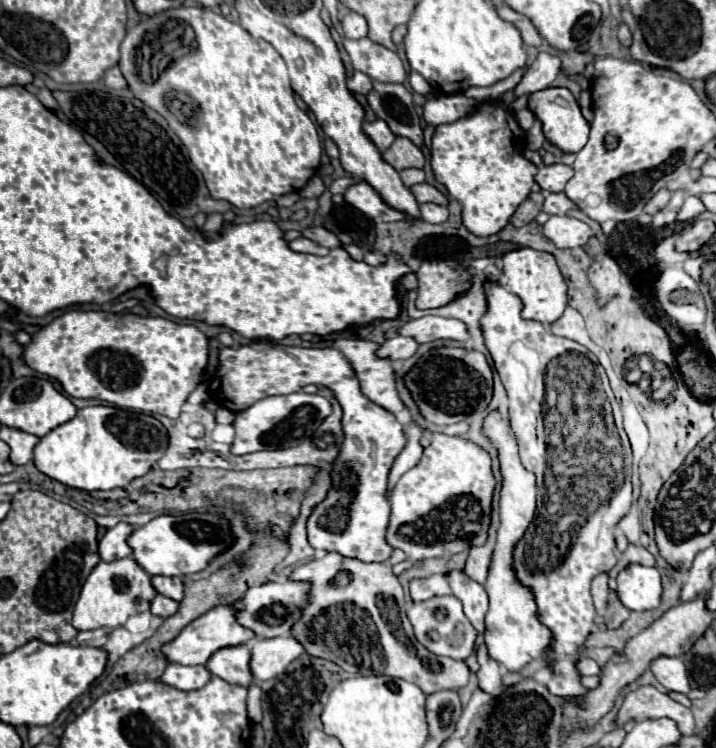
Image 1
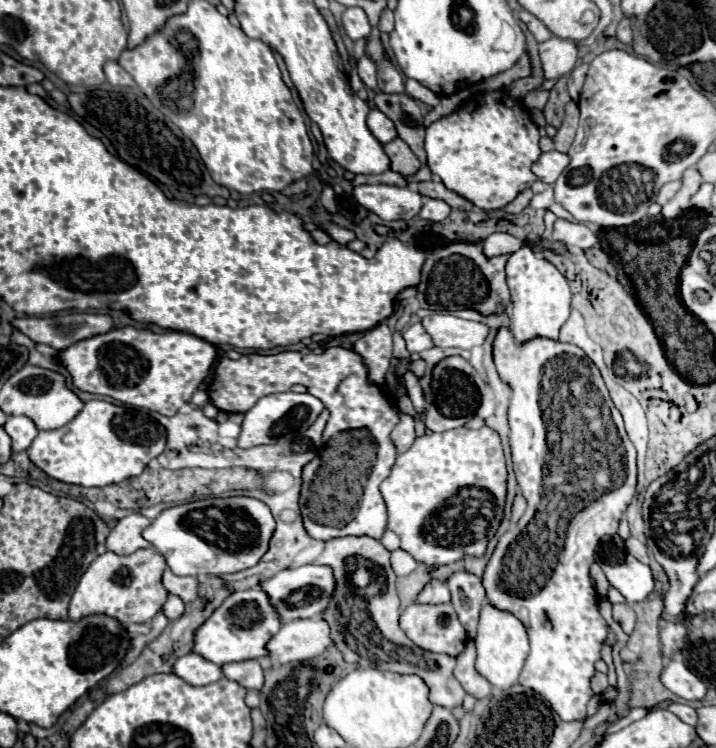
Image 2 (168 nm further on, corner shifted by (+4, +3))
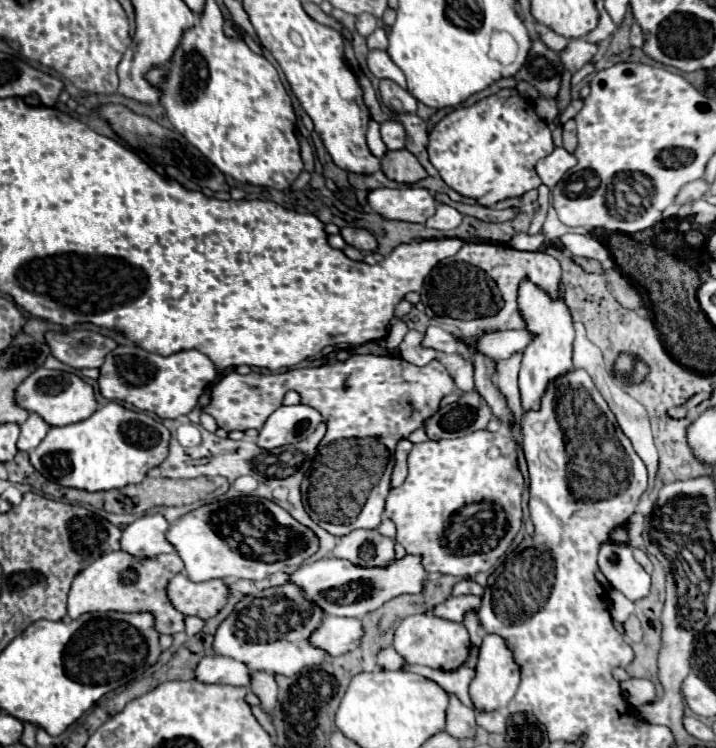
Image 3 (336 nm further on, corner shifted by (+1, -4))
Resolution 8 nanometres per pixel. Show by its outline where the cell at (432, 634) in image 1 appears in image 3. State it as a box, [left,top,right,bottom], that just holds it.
[393,613,471,671]

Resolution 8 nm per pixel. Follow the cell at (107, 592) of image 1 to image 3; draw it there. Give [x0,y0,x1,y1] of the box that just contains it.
[69,551,185,635]

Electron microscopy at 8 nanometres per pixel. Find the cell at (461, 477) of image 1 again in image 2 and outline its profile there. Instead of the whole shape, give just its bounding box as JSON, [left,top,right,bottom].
[380,426,506,566]

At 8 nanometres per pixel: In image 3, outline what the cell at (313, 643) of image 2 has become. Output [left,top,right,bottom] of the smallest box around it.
[311,611,363,655]

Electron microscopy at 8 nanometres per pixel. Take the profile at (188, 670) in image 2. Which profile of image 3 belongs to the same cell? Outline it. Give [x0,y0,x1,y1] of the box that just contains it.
[197,655,251,687]

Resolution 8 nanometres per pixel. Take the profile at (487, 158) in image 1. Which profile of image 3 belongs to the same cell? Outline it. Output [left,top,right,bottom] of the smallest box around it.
[429,89,553,205]

